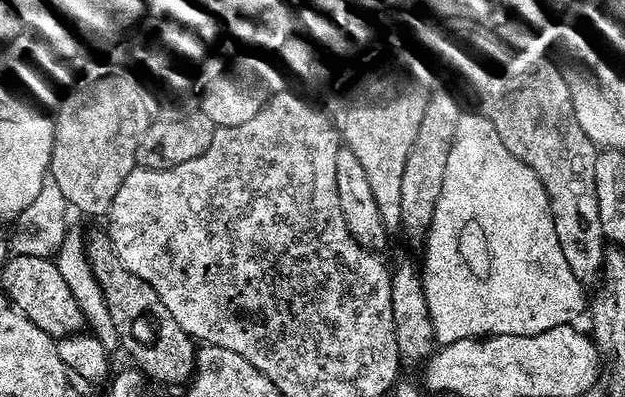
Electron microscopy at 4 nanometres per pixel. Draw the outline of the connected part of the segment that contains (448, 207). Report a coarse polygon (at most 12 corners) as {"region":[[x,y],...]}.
{"region":[[461,113],[422,277],[441,347],[586,310],[542,180]]}

